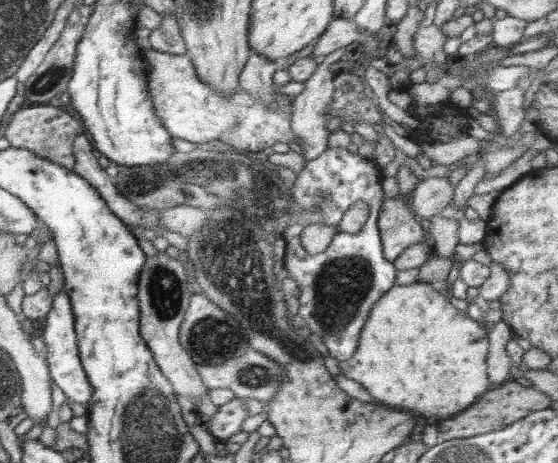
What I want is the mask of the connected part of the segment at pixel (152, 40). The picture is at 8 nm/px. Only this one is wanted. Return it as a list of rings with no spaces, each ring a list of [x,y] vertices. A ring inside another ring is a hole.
[[[163,16],[158,30],[152,30],[148,36],[151,49],[156,52],[168,52],[176,56],[187,55],[186,43],[180,33],[180,25],[173,16]]]

